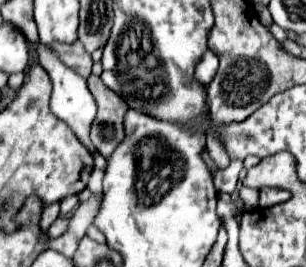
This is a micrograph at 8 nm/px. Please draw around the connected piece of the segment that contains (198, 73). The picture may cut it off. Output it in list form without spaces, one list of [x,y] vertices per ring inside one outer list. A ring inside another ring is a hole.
[[[204,51],[200,63],[196,65],[194,69],[194,79],[202,85],[202,87],[208,87],[208,83],[214,79],[216,75],[216,69],[218,69],[218,57],[212,53],[212,51]]]

